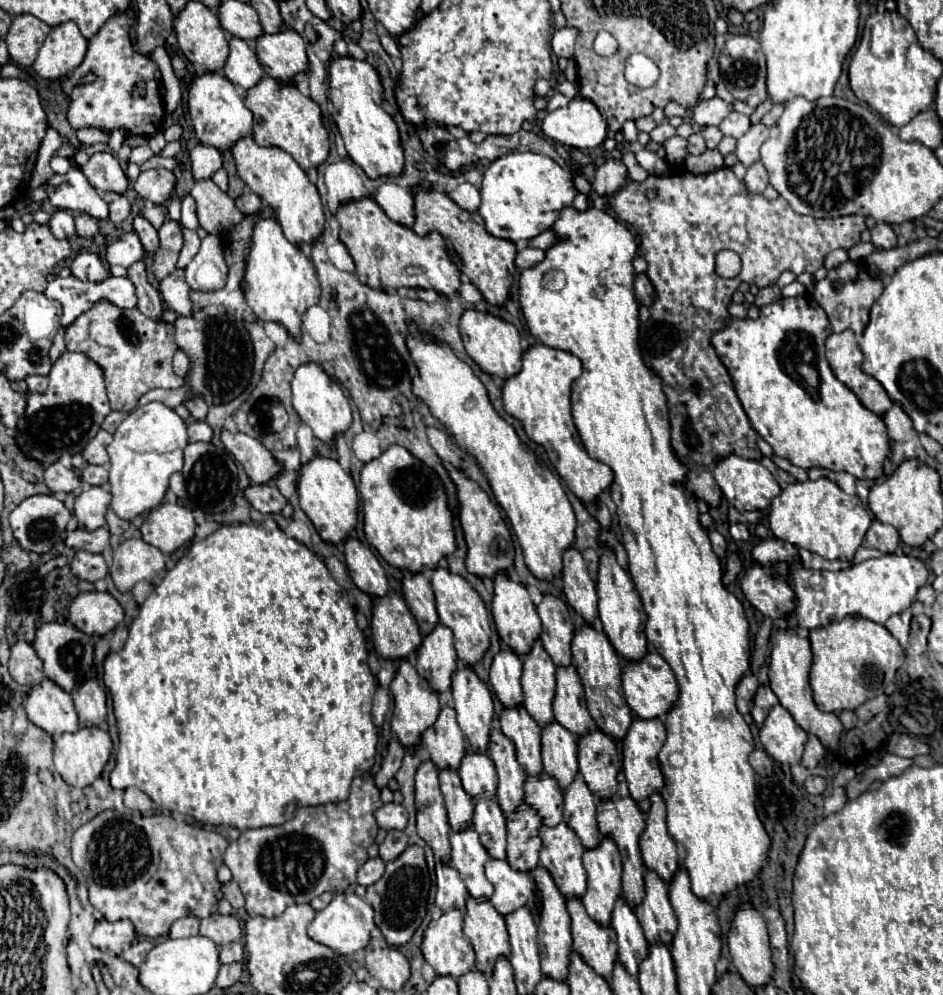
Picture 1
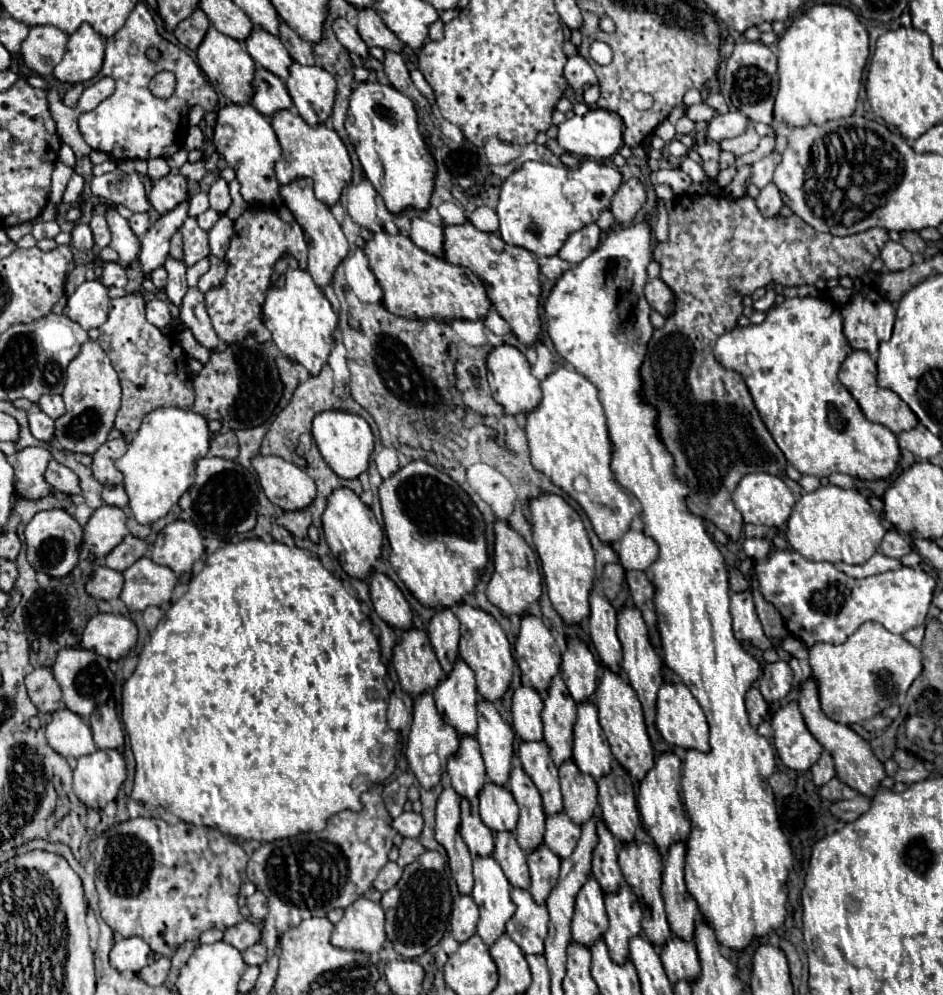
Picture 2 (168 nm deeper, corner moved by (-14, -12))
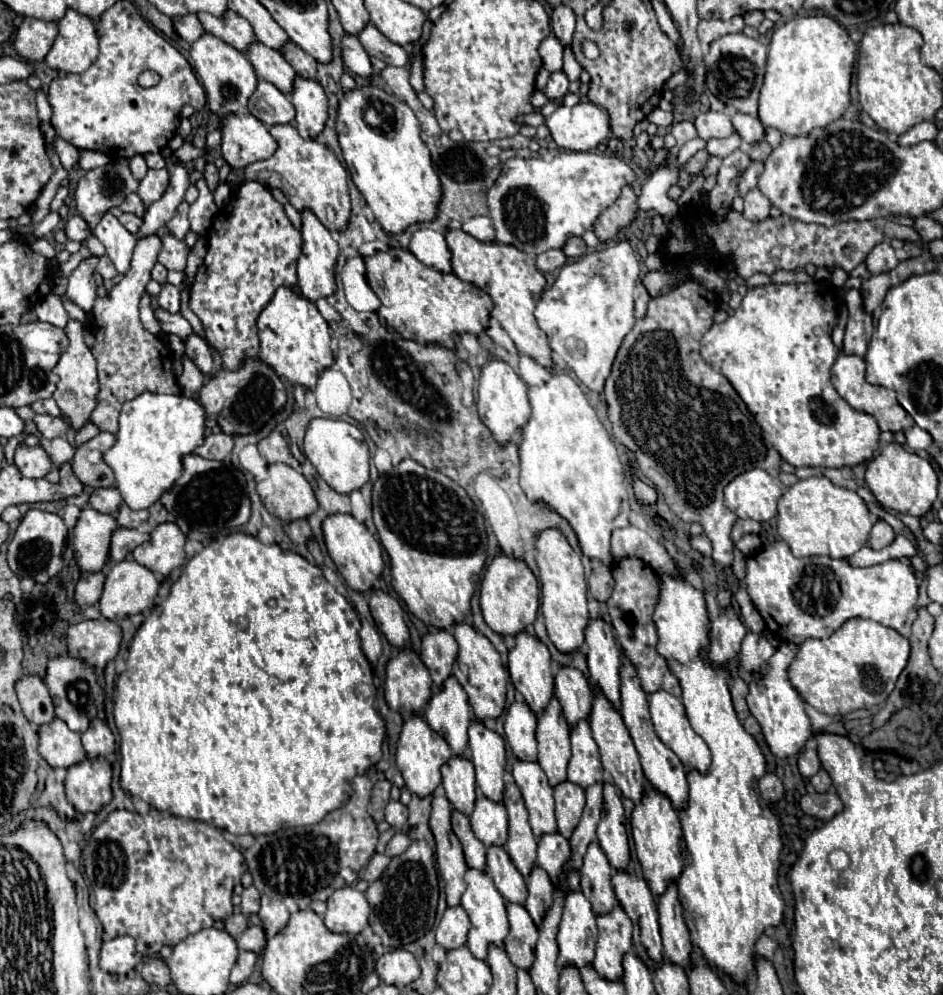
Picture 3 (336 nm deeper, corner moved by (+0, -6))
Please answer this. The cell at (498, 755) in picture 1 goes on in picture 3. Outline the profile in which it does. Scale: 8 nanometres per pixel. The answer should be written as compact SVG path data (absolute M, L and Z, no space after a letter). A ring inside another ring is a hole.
M508 784L504 788L504 806L508 810L510 826L508 826L508 840L504 844L506 852L510 854L516 868L526 878L536 864L536 836L528 824L528 812L522 800L522 792L516 784Z

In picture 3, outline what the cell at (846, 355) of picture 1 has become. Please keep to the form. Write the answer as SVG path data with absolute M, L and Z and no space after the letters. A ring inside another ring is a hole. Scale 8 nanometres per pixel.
M840 350L834 366L832 366L832 386L836 388L836 392L858 412L866 412L870 416L876 418L880 430L888 430L888 432L902 432L910 426L914 426L912 416L898 404L896 400L896 392L888 390L888 388L880 388L880 386L872 386L866 382L866 362L864 356L854 356L854 354L844 354Z

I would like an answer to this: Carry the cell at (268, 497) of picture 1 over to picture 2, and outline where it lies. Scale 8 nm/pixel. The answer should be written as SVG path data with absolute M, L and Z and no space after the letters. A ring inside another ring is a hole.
M298 510L298 512L284 512L282 518L278 518L278 524L290 530L298 538L308 536L308 528L312 526L312 518L308 510Z

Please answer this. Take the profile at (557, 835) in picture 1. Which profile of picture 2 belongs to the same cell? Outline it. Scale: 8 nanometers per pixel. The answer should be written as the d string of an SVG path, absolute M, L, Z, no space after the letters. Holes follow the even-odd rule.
M590 876L576 898L572 940L590 948L598 940L602 940L606 930L608 930L608 916L604 910L604 892L594 880L594 876Z

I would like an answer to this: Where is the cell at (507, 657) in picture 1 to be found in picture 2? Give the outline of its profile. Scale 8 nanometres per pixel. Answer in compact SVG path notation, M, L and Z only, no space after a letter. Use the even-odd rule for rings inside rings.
M522 686L512 696L512 716L514 716L514 730L520 740L526 742L540 742L542 740L542 714L544 704L540 694L530 688Z

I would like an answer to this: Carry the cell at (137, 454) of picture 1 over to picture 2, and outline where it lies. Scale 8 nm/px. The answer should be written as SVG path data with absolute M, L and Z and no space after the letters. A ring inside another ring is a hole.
M156 408L142 418L140 430L128 444L128 452L116 460L124 474L124 488L130 498L130 510L140 524L152 524L166 516L180 496L192 486L196 460L210 448L208 420L202 414L184 408Z

